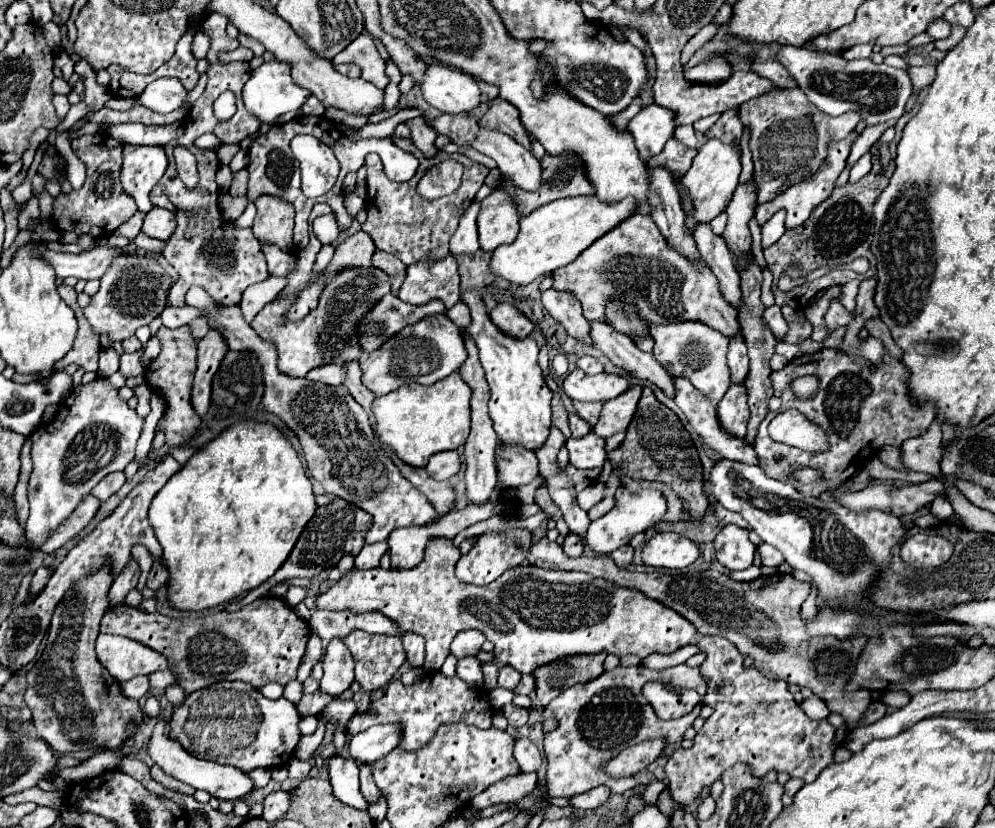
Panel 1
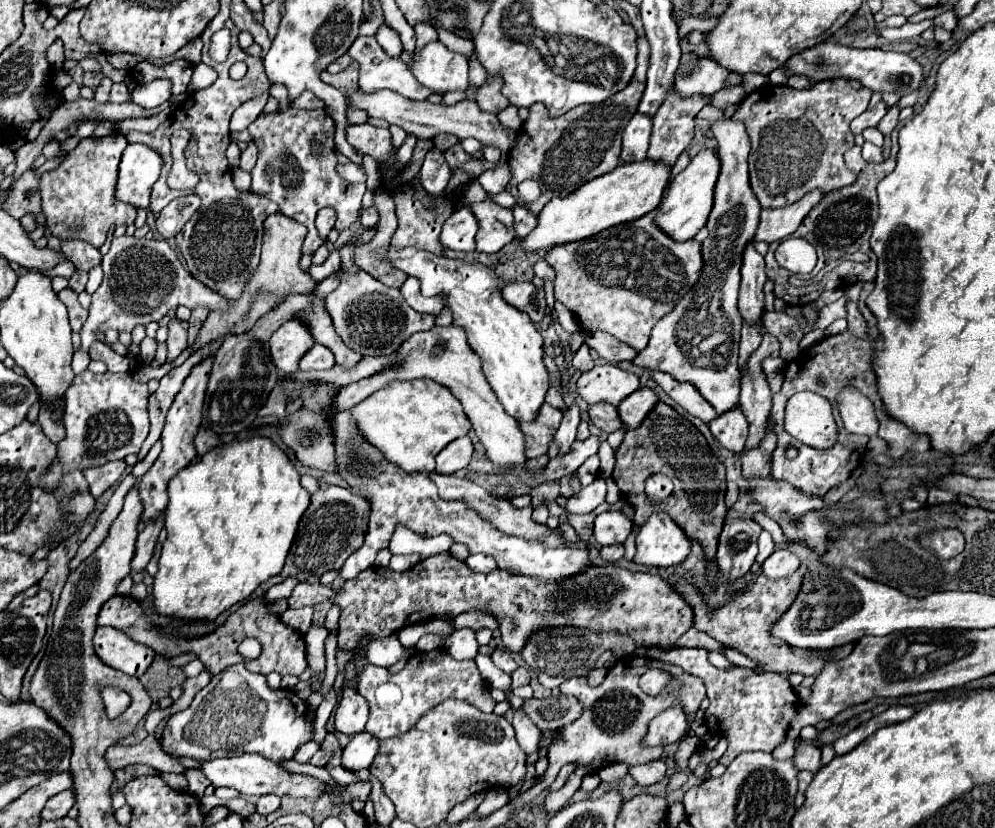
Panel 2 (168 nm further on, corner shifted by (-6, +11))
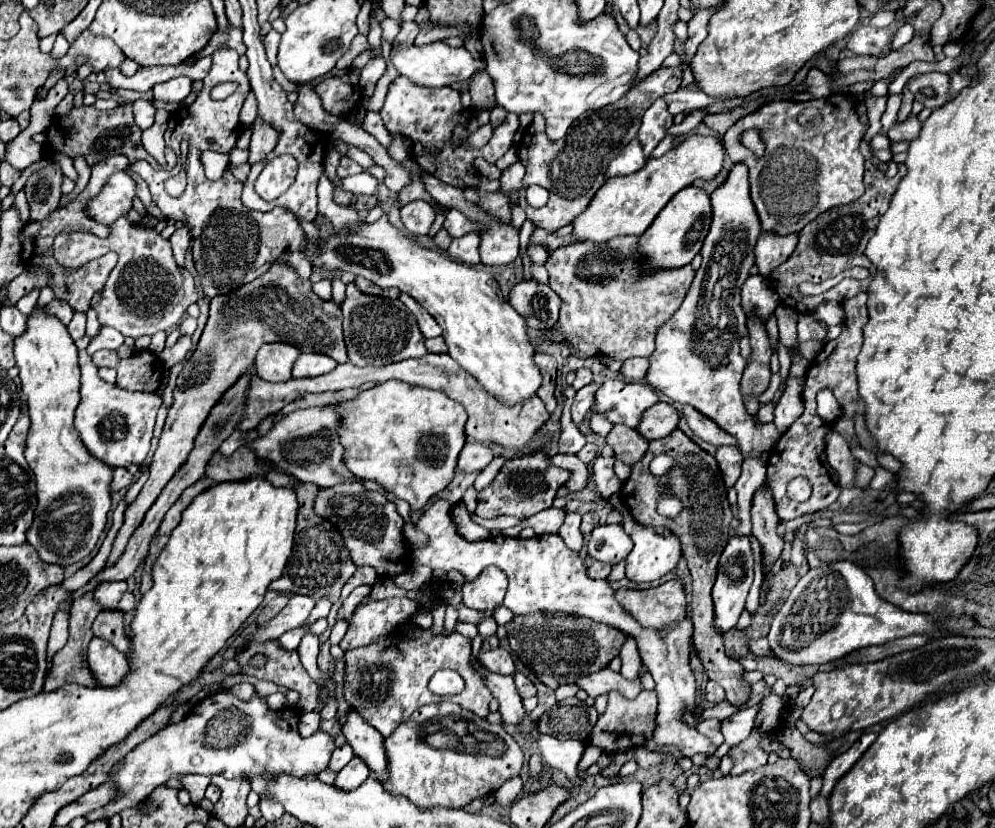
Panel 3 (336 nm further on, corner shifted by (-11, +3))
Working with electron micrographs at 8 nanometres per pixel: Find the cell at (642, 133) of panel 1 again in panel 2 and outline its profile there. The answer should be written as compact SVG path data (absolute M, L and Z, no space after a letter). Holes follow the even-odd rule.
M634 113L624 129L620 159L622 161L646 161L650 135L652 135L652 117L644 113Z

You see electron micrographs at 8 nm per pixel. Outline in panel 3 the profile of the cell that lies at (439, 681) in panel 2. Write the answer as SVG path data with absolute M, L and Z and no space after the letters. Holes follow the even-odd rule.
M421 629L419 635L403 635L401 631L389 633L379 637L375 643L367 647L359 647L345 653L345 681L343 681L343 697L357 711L371 727L375 727L383 737L393 733L393 729L411 717L421 705L439 703L439 701L453 701L459 703L463 709L473 711L479 717L489 715L489 689L483 681L473 673L469 665L471 655L471 641L459 633L449 637L435 635L431 629ZM439 669L455 669L463 681L465 689L453 697L433 695L427 689L431 675Z

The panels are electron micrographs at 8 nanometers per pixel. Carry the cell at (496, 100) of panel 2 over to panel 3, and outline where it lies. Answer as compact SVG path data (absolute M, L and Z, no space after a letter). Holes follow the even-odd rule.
M477 71L469 81L469 93L473 99L473 109L489 109L495 103L493 97L493 81L487 71Z

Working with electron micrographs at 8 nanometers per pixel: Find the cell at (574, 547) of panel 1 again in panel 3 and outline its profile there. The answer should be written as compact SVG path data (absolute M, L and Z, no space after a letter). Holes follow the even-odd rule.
M589 511L583 515L583 521L581 521L581 533L583 535L589 535L595 527L599 525L599 515L595 511Z

